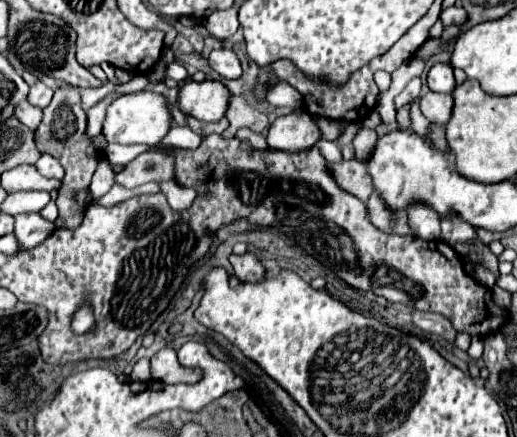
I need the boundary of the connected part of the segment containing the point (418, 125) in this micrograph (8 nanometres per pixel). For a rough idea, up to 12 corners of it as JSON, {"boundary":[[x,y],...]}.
{"boundary":[[419,98],[409,106],[411,128],[427,134],[429,120],[419,110]]}

